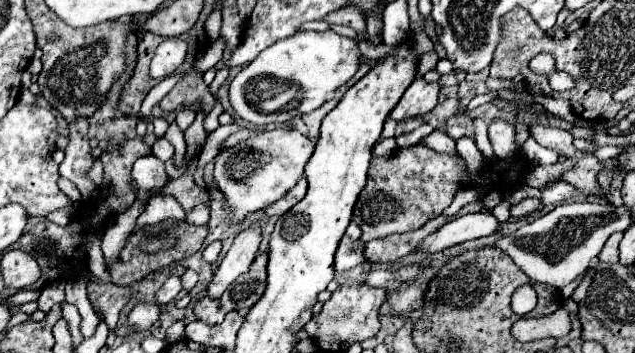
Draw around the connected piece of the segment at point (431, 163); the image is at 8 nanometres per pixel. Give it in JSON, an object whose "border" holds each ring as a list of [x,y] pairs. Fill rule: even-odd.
{"border":[[[425,146],[399,148],[391,156],[373,156],[367,176],[367,186],[355,202],[351,222],[361,228],[361,242],[385,238],[395,232],[411,232],[427,220],[437,218],[453,202],[457,190],[479,186],[467,162],[457,154],[435,152]]]}

